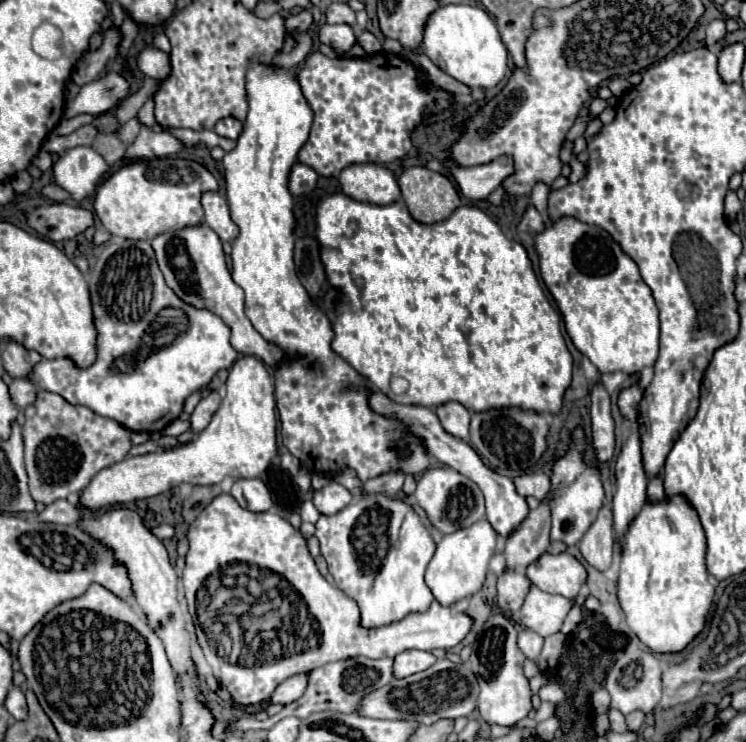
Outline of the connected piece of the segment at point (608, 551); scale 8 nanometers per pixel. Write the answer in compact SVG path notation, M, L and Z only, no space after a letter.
M603 506L591 524L591 528L585 532L585 536L579 542L579 550L583 558L595 566L597 570L607 570L613 562L613 516L611 508Z

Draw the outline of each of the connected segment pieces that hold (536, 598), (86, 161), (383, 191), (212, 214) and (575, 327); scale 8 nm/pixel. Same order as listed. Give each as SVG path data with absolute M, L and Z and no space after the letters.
M531 586L519 610L519 618L523 626L545 638L561 630L561 624L569 610L571 610L571 600L567 600L565 596L547 594Z
M75 146L67 150L53 166L55 182L71 192L75 200L87 198L95 192L97 180L107 172L107 162L89 146Z
M351 164L341 172L339 182L347 196L361 202L391 204L401 198L397 178L385 166Z
M205 192L201 196L201 206L205 212L205 224L211 226L221 240L231 242L239 234L239 228L229 216L227 200L219 192Z
M571 216L549 220L545 230L533 236L533 242L539 254L541 276L563 314L565 330L575 348L585 354L601 374L615 370L635 374L645 366L653 366L659 350L659 312L649 286L639 276L639 268L633 258L629 258L605 230Z

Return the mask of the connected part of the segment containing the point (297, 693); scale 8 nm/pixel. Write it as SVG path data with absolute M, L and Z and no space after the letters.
M295 674L291 678L287 678L285 682L281 682L277 686L277 690L271 696L273 704L289 704L295 702L297 698L301 698L301 694L305 694L305 686L307 686L309 674Z

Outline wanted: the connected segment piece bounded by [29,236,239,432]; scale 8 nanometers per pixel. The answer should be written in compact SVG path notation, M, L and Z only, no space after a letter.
M113 238L97 256L97 262L89 274L93 324L97 330L97 360L89 368L79 368L71 358L41 360L33 366L29 380L53 394L59 394L69 404L81 404L91 408L95 414L111 418L133 432L161 432L171 424L183 410L185 400L207 386L213 376L233 366L239 352L231 346L231 330L223 318L209 310L197 310L187 302L181 302L173 290L169 290L149 240Z

